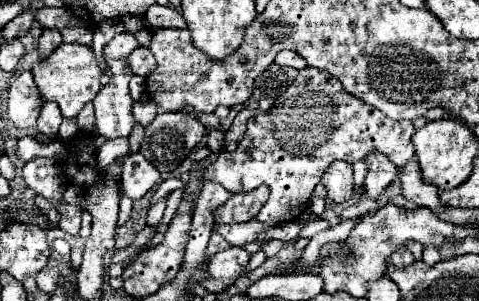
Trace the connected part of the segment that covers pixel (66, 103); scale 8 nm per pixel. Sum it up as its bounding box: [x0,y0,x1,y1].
[32,44,102,120]

